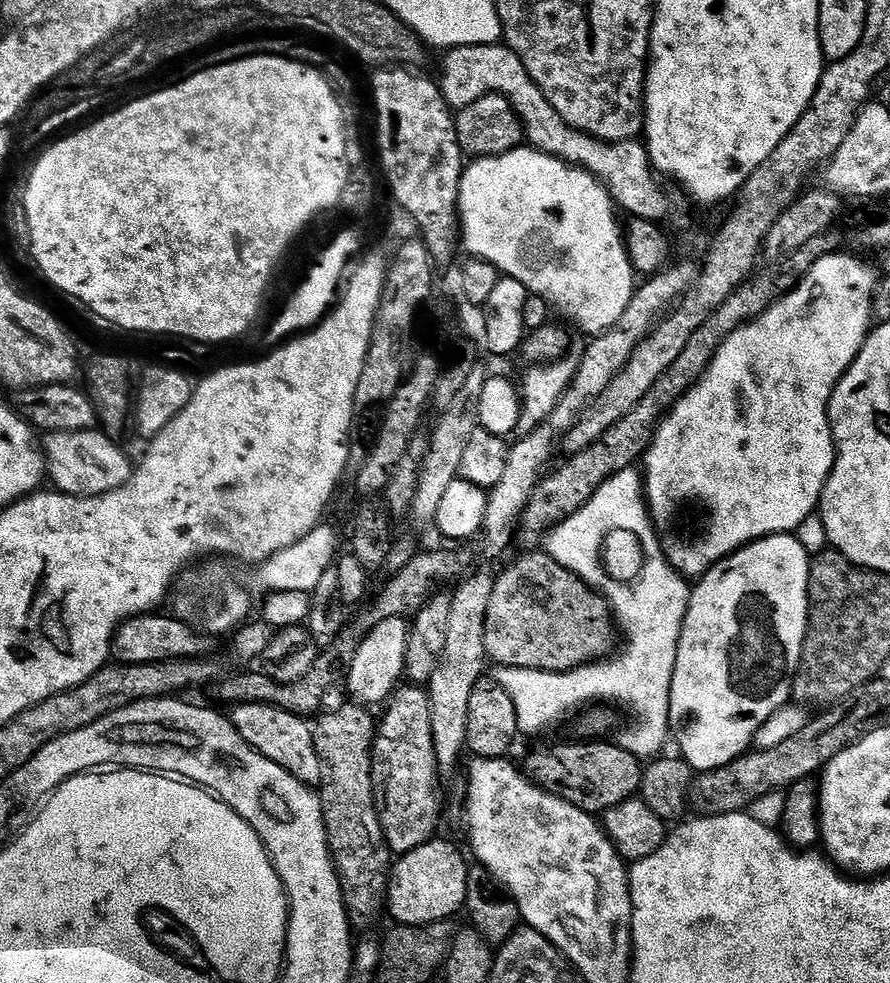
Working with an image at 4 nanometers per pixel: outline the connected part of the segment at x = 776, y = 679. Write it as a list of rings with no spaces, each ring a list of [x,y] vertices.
[[[792,534],[765,536],[762,540],[753,540],[743,548],[733,552],[727,560],[715,564],[709,572],[699,577],[692,596],[687,597],[688,609],[684,612],[684,621],[680,627],[680,637],[676,646],[676,661],[672,671],[672,685],[668,691],[668,723],[674,733],[674,744],[680,747],[679,755],[688,764],[695,765],[696,760],[708,762],[727,762],[736,760],[749,751],[756,732],[777,712],[783,704],[789,703],[794,688],[794,669],[799,665],[800,653],[804,650],[804,639],[808,633],[808,575],[812,569],[810,554],[802,546],[799,538]]]

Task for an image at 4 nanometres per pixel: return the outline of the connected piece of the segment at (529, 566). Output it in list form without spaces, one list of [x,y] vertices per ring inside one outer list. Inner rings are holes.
[[[528,551],[525,556],[518,557],[501,576],[495,577],[485,614],[485,657],[501,668],[533,668],[539,672],[568,672],[571,668],[607,657],[613,651],[613,625],[610,623],[607,600],[570,570],[562,567],[547,551]]]

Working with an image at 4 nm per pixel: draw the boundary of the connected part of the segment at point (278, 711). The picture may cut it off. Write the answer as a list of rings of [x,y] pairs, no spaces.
[[[238,704],[231,709],[232,725],[242,738],[258,754],[273,760],[282,770],[294,774],[298,782],[309,786],[320,786],[323,782],[321,763],[314,748],[313,725],[305,717],[296,716],[273,704]]]

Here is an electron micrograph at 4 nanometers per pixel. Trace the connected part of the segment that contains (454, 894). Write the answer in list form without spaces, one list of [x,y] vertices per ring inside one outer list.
[[[430,839],[422,846],[403,853],[391,865],[391,871],[388,877],[386,912],[388,916],[389,914],[393,916],[393,921],[397,925],[421,927],[424,924],[436,923],[439,920],[452,920],[455,917],[455,912],[458,910],[460,912],[465,907],[470,881],[468,864],[464,861],[463,854],[450,841],[440,839]]]

